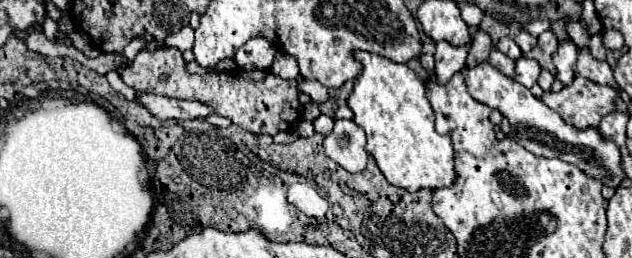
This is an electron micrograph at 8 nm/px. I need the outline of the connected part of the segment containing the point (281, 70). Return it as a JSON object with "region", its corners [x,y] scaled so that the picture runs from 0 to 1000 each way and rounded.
{"region":[[[445,194],[435,209],[435,233],[432,233],[426,271],[441,302],[470,302],[473,295],[470,225],[454,209],[454,202],[445,202]]]}

